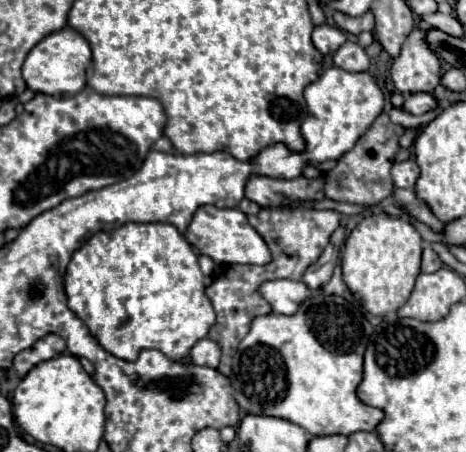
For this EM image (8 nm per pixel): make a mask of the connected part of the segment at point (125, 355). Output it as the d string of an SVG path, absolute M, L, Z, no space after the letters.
M123 223L115 231L95 233L73 253L65 273L65 293L69 309L89 327L95 341L107 353L125 361L135 361L141 349L157 349L167 359L181 361L215 323L197 255L171 223Z

